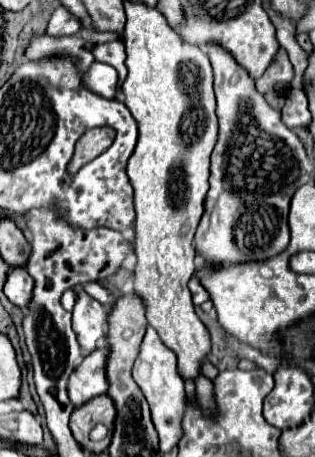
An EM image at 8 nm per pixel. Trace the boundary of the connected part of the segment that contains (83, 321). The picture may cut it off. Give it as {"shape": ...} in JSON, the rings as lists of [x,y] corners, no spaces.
{"shape":[[[75,287],[75,291],[79,293],[79,299],[75,303],[73,309],[73,331],[77,335],[79,345],[91,353],[97,349],[97,341],[105,335],[107,329],[107,309],[91,299],[83,287]]]}

